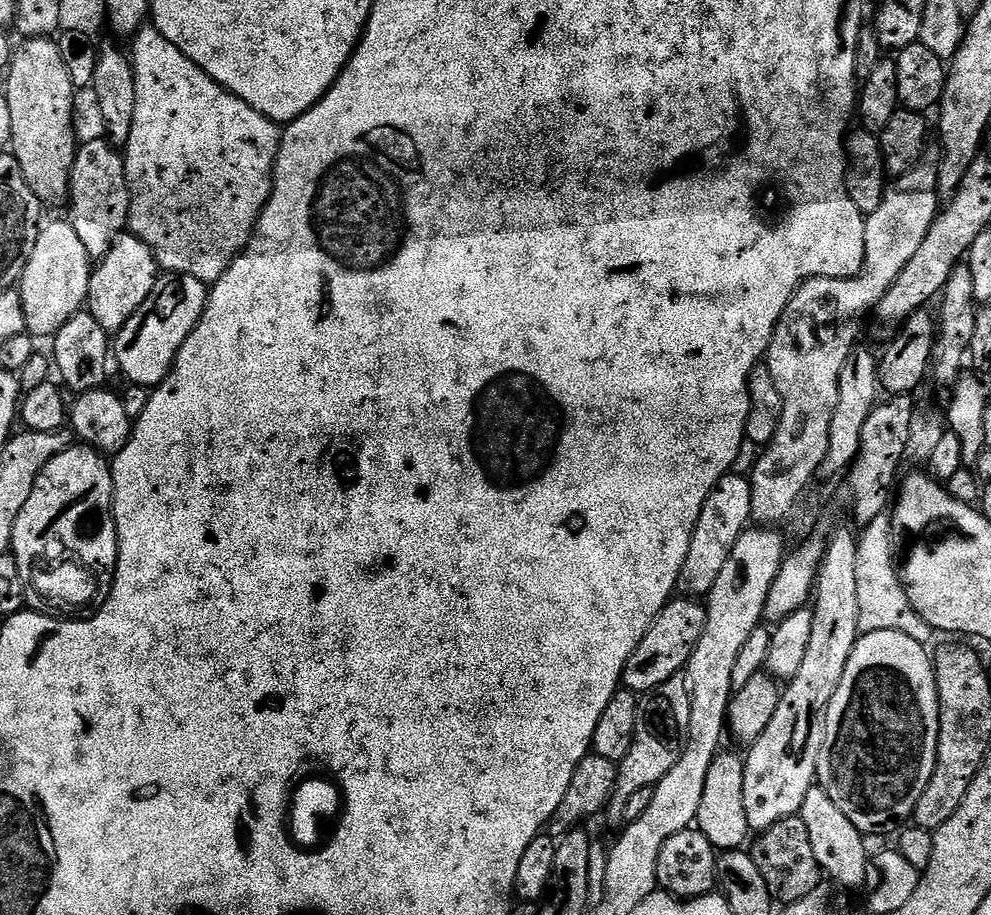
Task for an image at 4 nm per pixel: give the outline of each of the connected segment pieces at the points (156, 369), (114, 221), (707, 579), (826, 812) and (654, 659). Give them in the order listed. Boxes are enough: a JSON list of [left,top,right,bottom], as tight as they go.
[[110,275,209,390],[66,138,128,257],[678,474,752,598],[798,786,866,888],[620,598,704,694]]

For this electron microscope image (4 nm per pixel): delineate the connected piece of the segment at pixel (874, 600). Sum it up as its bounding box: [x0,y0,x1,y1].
[856,515,930,638]

